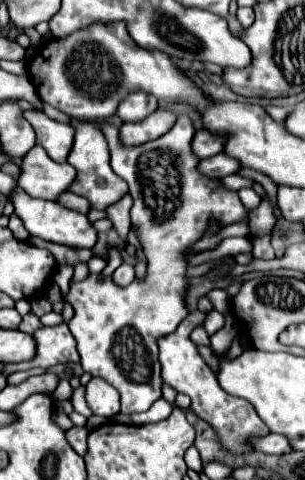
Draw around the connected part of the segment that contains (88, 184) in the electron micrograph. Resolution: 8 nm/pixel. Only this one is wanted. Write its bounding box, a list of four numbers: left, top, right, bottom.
[67,122,127,210]

